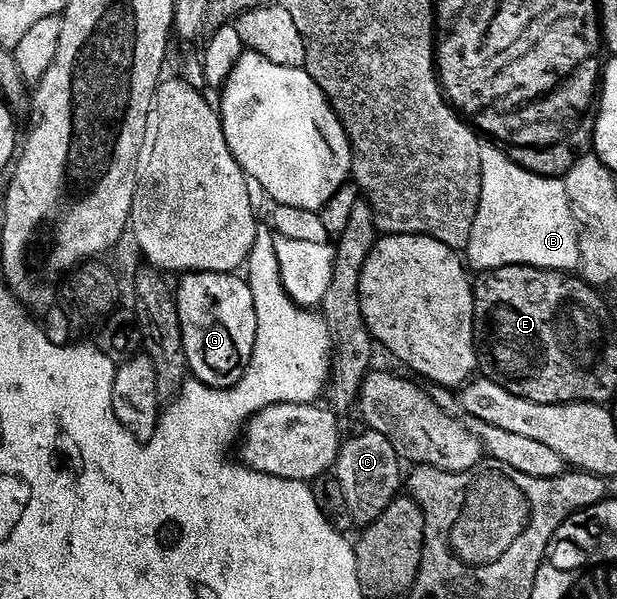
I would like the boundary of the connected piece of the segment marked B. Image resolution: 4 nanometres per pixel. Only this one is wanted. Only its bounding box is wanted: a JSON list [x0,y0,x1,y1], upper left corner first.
[465,152,582,275]

